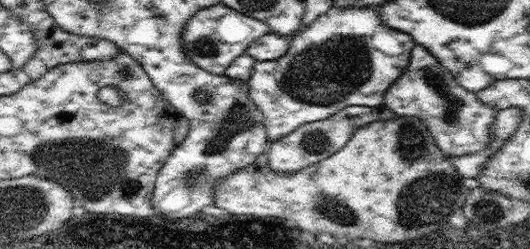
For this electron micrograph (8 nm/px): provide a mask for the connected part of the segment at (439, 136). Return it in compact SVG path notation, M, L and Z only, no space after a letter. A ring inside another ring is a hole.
M415 44L411 51L409 66L406 71L387 89L384 107L398 116L410 116L423 122L437 146L447 156L480 153L486 149L493 138L493 125L498 108L489 106L477 98L477 92L464 89L456 78L425 47Z

